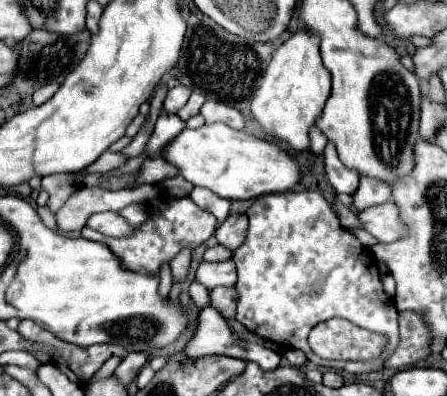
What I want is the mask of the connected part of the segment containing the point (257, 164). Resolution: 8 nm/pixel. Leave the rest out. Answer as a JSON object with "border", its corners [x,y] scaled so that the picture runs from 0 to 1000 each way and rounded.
{"border":[[[456,316],[447,326],[412,326],[362,386],[362,396],[371,407],[380,407],[385,417],[394,417],[403,427],[403,442],[443,467],[443,472],[461,472],[479,487],[488,487],[501,503],[568,503],[582,492],[600,492],[600,487],[631,487],[653,477],[658,467],[671,462],[671,417],[667,407],[644,391],[644,381],[626,376],[617,361],[609,356],[591,356],[577,351],[568,341],[555,341],[550,331],[528,331],[510,316]]]}

